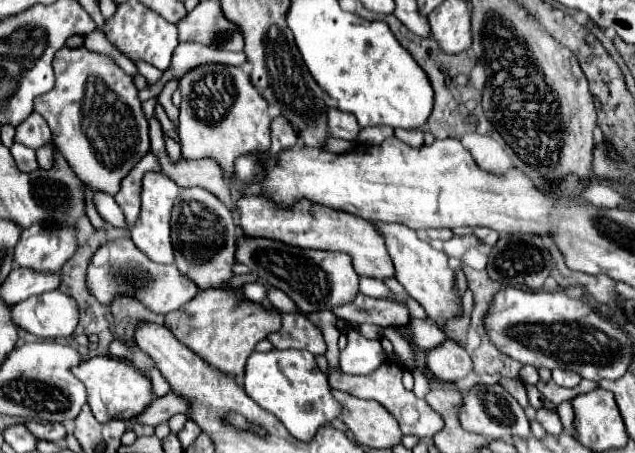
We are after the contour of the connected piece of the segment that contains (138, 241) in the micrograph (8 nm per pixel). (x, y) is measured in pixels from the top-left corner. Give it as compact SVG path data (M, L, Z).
M147 172L143 178L143 206L141 206L141 216L131 226L131 240L135 246L141 248L153 262L159 264L173 264L173 246L171 246L171 228L169 228L169 218L171 218L171 206L173 200L179 194L179 186L165 176L163 172Z

